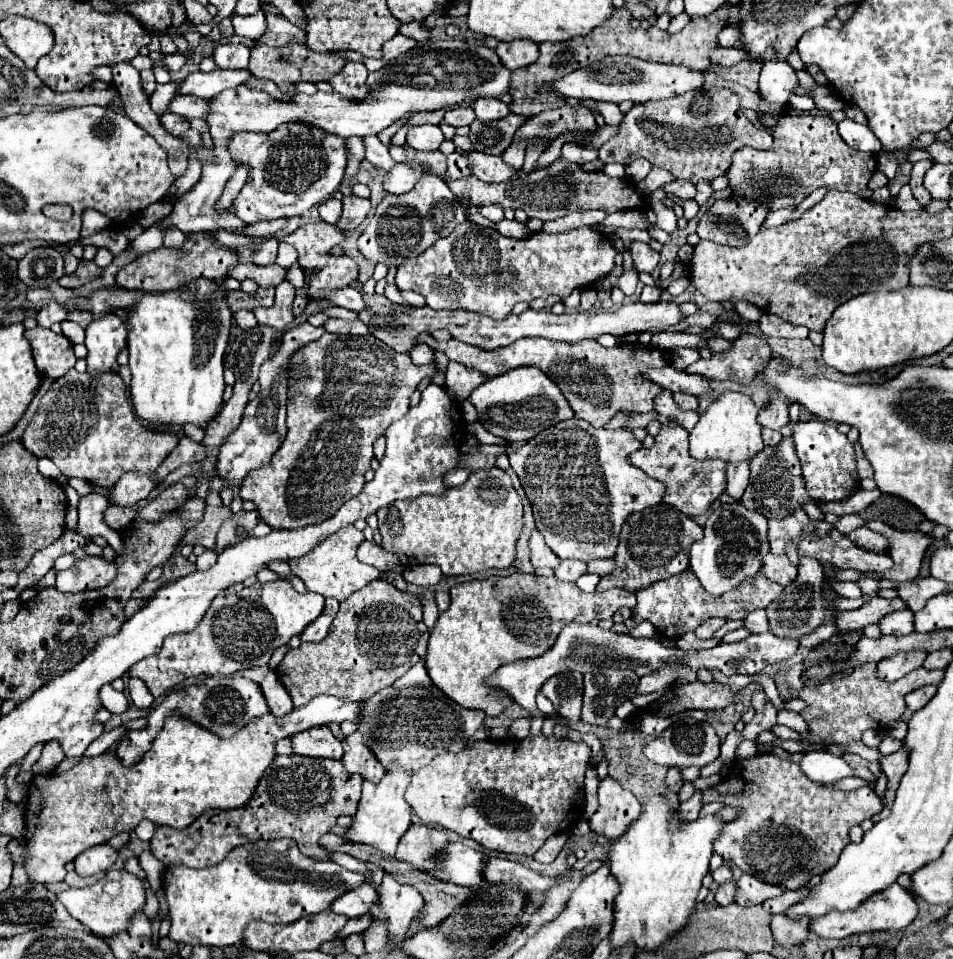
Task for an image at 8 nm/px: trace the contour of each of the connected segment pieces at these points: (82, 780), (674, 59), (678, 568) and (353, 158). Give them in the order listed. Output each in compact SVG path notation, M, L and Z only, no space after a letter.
M316 696L302 708L294 708L286 716L274 716L266 714L260 716L258 720L250 720L246 728L238 730L232 738L218 738L214 732L202 728L200 724L194 724L186 716L182 718L178 712L172 712L166 722L162 732L156 736L152 748L142 756L132 766L120 764L116 752L106 750L100 756L82 756L78 764L74 764L70 770L64 774L38 774L32 778L28 786L28 804L26 804L26 830L24 830L24 870L30 878L30 882L40 882L40 884L58 884L64 880L66 874L64 866L66 862L72 862L80 852L84 852L90 846L108 842L112 836L124 832L124 830L134 830L140 820L148 818L156 826L172 826L172 828L186 828L190 826L202 812L210 808L240 808L244 806L262 772L270 766L272 758L276 756L274 744L280 738L288 738L296 732L308 730L312 726L322 726L322 724L332 724L338 722L342 724L344 720L358 722L362 716L362 704L364 702L354 702L354 700L338 700L336 696Z
M726 2L722 8L718 8L710 16L692 16L690 24L684 30L680 30L678 34L668 34L666 30L660 30L660 28L632 28L630 26L630 10L626 6L614 8L612 16L602 26L594 28L586 36L576 36L574 40L564 40L564 42L542 42L538 60L526 68L520 68L518 72L512 72L510 94L512 94L514 102L510 104L510 110L516 114L524 114L524 116L536 116L538 112L564 106L566 104L564 96L550 94L550 92L544 94L540 84L548 82L548 80L558 80L560 76L564 76L580 66L600 62L604 56L616 56L616 54L626 56L628 54L628 56L642 58L648 62L682 64L686 68L704 72L712 66L710 52L714 48L720 48L718 34L728 24L728 10L732 6L734 4Z
M658 504L654 508L634 512L628 516L620 532L620 544L614 556L616 568L614 572L602 576L596 590L604 592L610 588L624 588L636 592L640 588L650 586L652 582L680 574L688 568L690 546L700 538L702 538L702 528L692 518L686 518L686 514L678 512L678 508L670 504Z
M348 138L346 148L348 148L348 164L344 180L350 180L352 176L358 174L360 164L364 160L364 142L362 138Z

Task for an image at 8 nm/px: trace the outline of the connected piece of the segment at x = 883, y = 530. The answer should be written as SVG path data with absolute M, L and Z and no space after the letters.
M868 520L866 526L874 532L880 532L890 542L890 558L894 560L894 566L886 572L880 572L878 578L888 578L894 582L910 582L918 578L920 564L924 558L926 548L930 546L932 538L918 531L902 531L890 528L888 524L880 520Z

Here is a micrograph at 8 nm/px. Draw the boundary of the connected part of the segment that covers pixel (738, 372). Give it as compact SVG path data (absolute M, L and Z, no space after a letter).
M744 334L742 338L736 338L732 342L730 350L712 354L712 358L708 358L708 360L700 358L698 362L690 364L686 368L686 372L700 374L700 376L706 376L710 380L734 380L734 382L740 382L740 384L750 384L762 372L762 368L766 366L766 362L770 358L772 358L772 350L770 350L770 346L766 344L764 338L758 338L758 336L752 336L752 334Z

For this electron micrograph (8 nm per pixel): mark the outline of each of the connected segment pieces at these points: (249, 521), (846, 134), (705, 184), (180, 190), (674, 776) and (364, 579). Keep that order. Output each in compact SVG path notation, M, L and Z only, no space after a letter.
M256 510L252 512L236 512L232 514L228 520L224 520L224 524L218 530L218 538L216 538L216 546L218 550L224 550L228 546L238 544L240 540L244 540L248 536L248 532L258 524L260 516Z
M844 118L840 124L838 124L838 132L842 136L842 140L854 148L854 150L864 150L864 152L880 152L880 142L878 138L872 134L872 130L864 124L858 124L850 118Z
M698 180L696 184L696 202L708 202L712 196L712 186L708 180Z
M192 152L188 157L188 168L185 173L179 177L172 187L177 187L177 198L190 191L201 177L201 166L196 152Z
M668 768L666 784L668 784L674 792L678 792L678 790L680 790L680 786L684 784L684 780L682 780L682 770L678 770L678 768Z
M346 526L340 528L336 534L328 536L326 540L322 540L318 546L314 546L310 550L310 554L306 554L304 558L298 560L288 560L292 574L296 574L308 590L318 592L322 596L332 596L338 602L346 600L348 596L352 596L356 590L364 588L366 584L370 584L372 580L380 578L380 570L368 564L358 562L356 558L356 548L360 546L360 542L364 540L364 534L360 530L356 530L354 526Z

